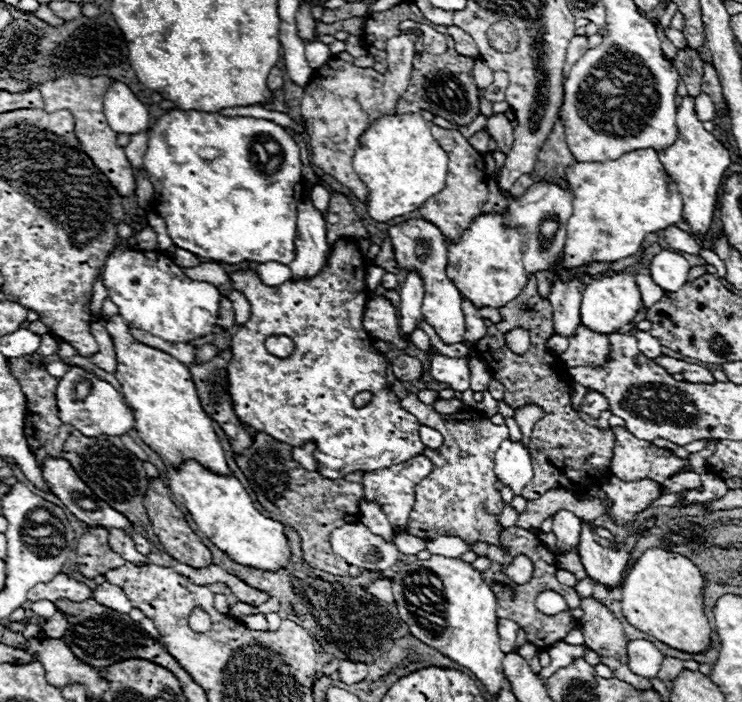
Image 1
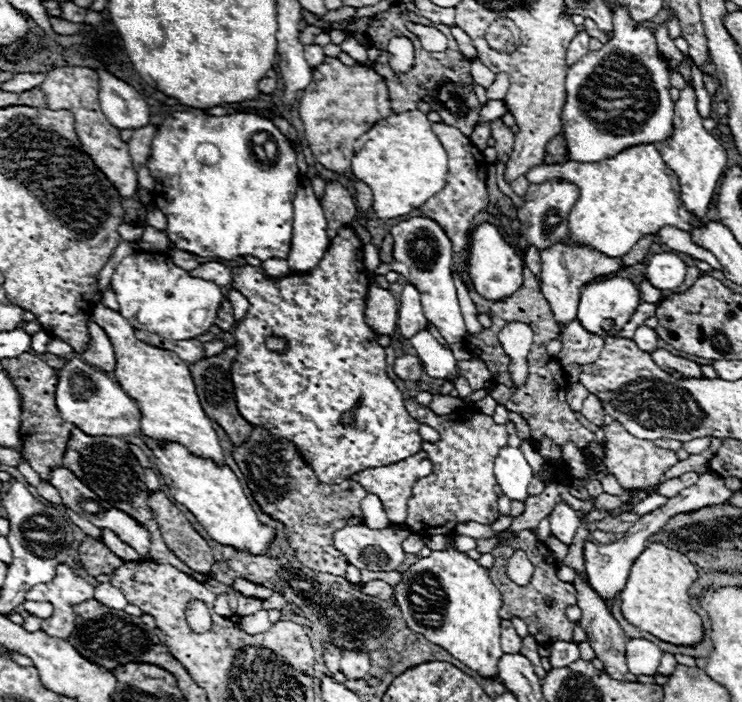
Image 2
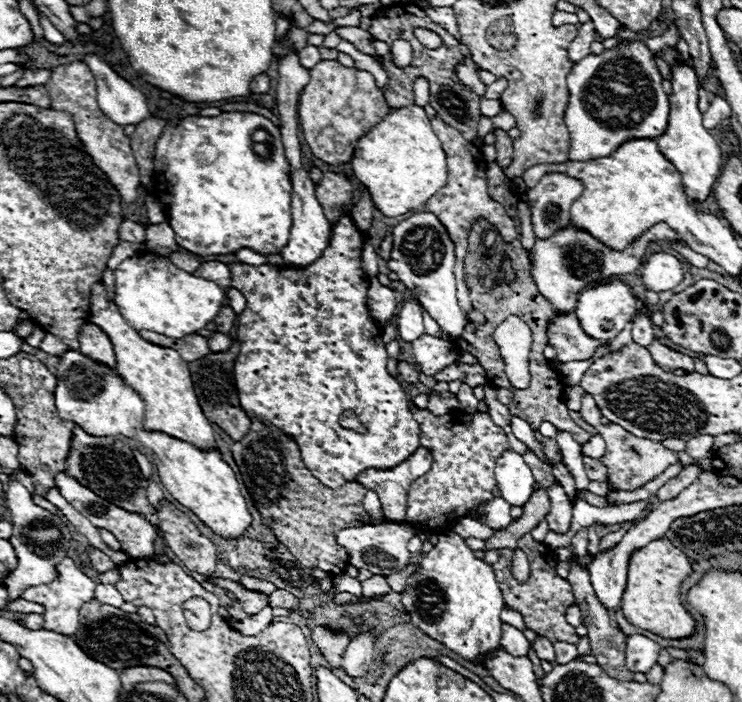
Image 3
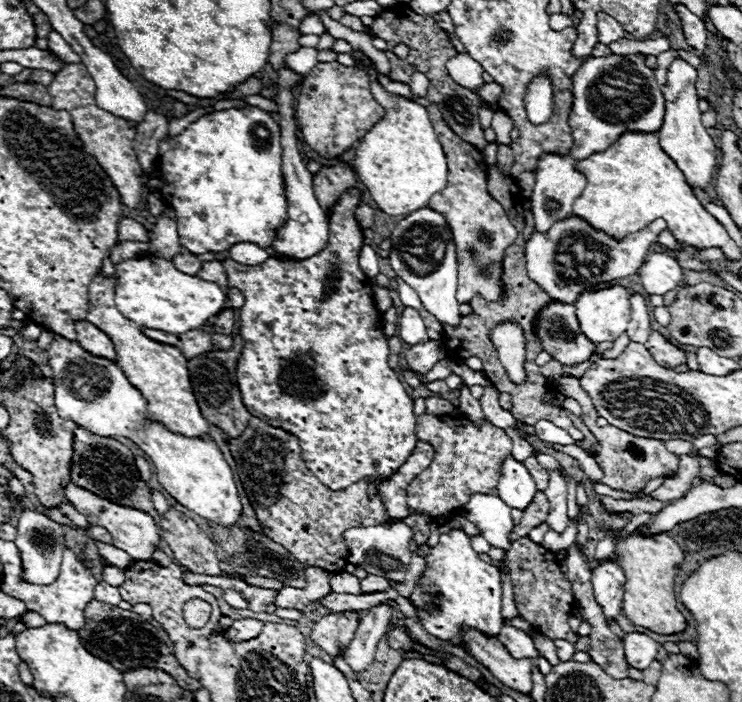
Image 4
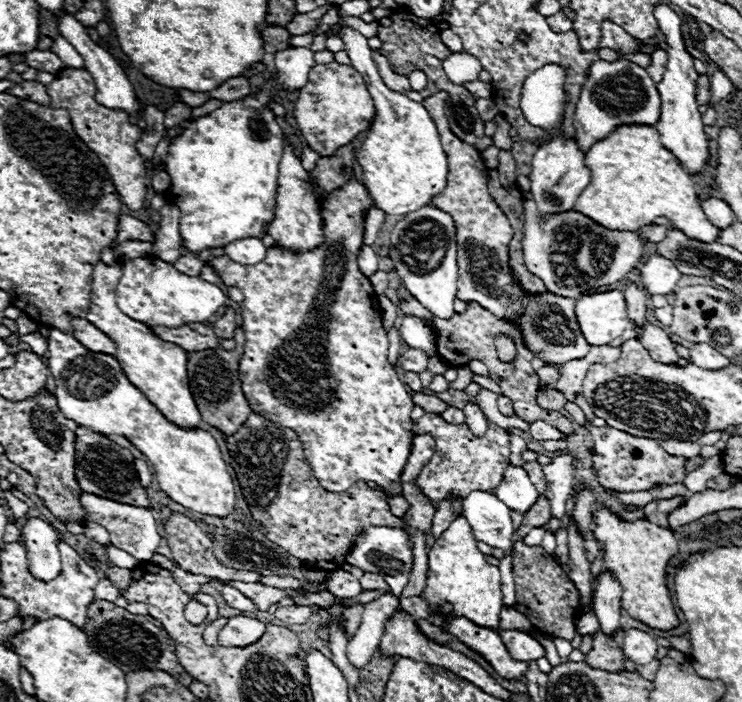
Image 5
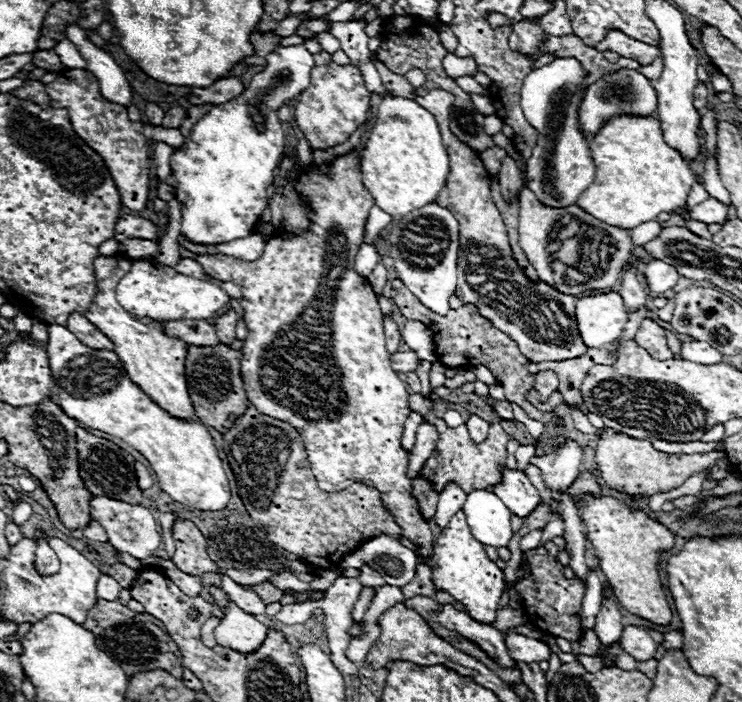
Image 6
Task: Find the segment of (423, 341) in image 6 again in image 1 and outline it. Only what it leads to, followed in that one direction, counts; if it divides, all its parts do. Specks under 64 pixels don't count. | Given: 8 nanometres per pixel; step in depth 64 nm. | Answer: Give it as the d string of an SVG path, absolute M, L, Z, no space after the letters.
M408 272L404 284L400 288L400 330L402 334L410 334L418 320L422 320L422 298L424 298L424 280L418 272Z

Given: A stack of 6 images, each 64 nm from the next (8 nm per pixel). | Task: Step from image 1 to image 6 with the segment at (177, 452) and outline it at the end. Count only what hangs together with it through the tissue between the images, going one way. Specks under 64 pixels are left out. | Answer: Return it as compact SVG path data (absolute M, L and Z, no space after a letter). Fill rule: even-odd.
M118 254L114 258L102 258L102 256L96 258L94 262L94 274L98 280L96 296L86 312L86 318L114 342L116 346L114 352L124 364L126 374L130 376L132 382L136 382L142 388L142 392L146 392L170 416L182 418L182 420L196 420L194 406L188 394L188 384L186 384L186 368L184 368L186 344L180 340L166 338L162 334L160 322L128 316L128 312L124 312L124 308L120 308L116 300L118 280L128 272L130 264L132 260L126 258L124 254ZM100 280L108 280L108 282L100 282Z

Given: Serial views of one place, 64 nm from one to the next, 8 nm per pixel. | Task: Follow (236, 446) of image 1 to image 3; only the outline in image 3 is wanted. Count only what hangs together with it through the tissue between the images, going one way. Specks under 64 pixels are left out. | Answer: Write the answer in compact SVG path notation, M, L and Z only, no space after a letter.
M234 342L226 352L208 354L208 356L188 364L192 380L194 380L194 390L200 400L200 406L204 410L204 416L208 416L208 420L218 424L236 442L242 440L246 436L246 432L250 430L250 418L240 408L238 392L236 392L236 384L234 384L234 372L232 372L238 352L240 352L240 344Z

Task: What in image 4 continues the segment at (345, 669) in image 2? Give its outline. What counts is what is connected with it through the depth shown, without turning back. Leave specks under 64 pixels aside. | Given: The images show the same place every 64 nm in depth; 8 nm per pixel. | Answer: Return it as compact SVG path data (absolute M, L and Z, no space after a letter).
M394 602L374 606L372 612L360 622L354 638L350 640L348 648L344 650L344 660L356 674L364 672L372 664L376 644L388 628L392 606L394 606Z

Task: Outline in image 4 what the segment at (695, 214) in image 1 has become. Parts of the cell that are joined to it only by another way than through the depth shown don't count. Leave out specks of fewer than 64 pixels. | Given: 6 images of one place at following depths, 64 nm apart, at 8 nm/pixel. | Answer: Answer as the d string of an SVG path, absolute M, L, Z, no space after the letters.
M676 58L668 68L668 84L662 86L662 90L664 90L664 100L666 100L666 116L664 116L664 124L658 132L660 146L676 162L676 166L682 170L686 182L692 188L706 190L712 182L712 172L718 164L718 160L716 160L718 148L700 122L702 112L698 110L696 68L690 66L688 62L684 62L682 58Z

